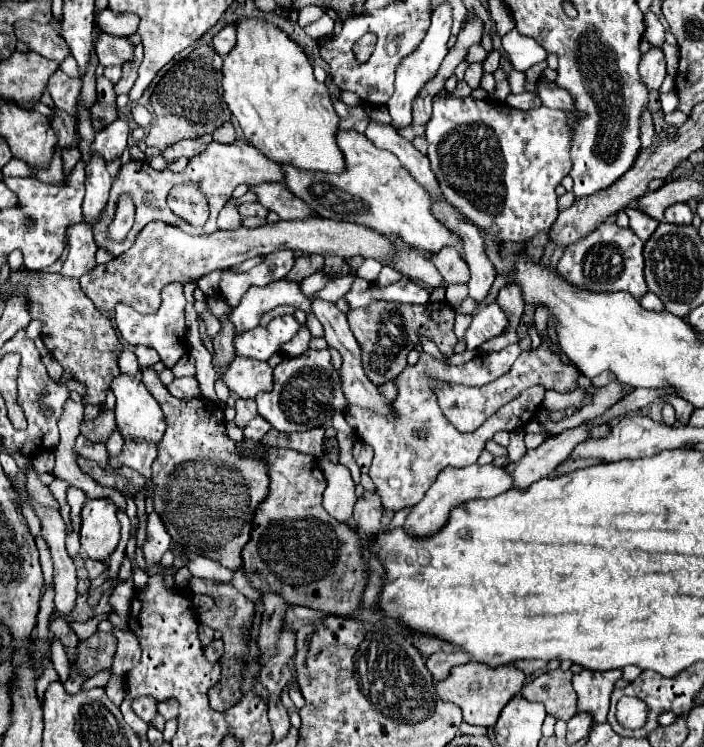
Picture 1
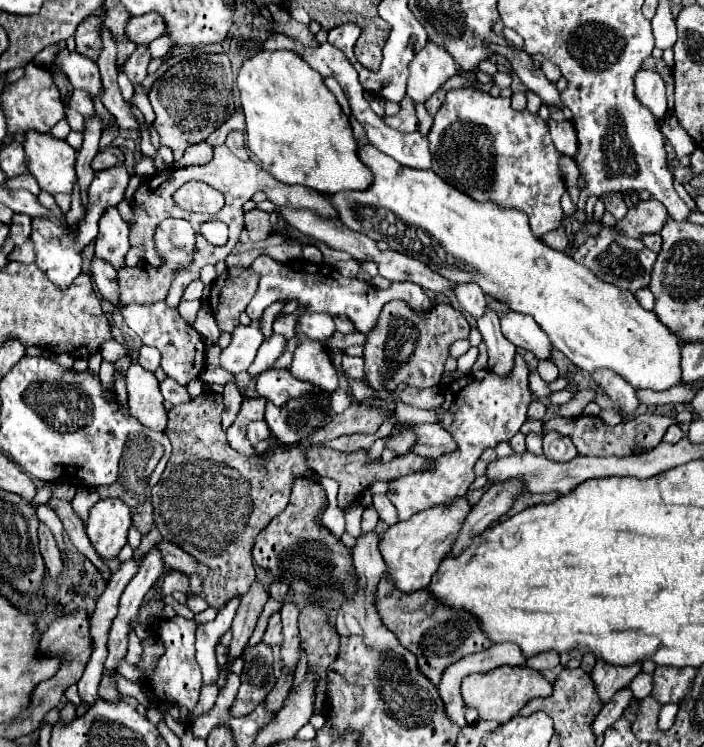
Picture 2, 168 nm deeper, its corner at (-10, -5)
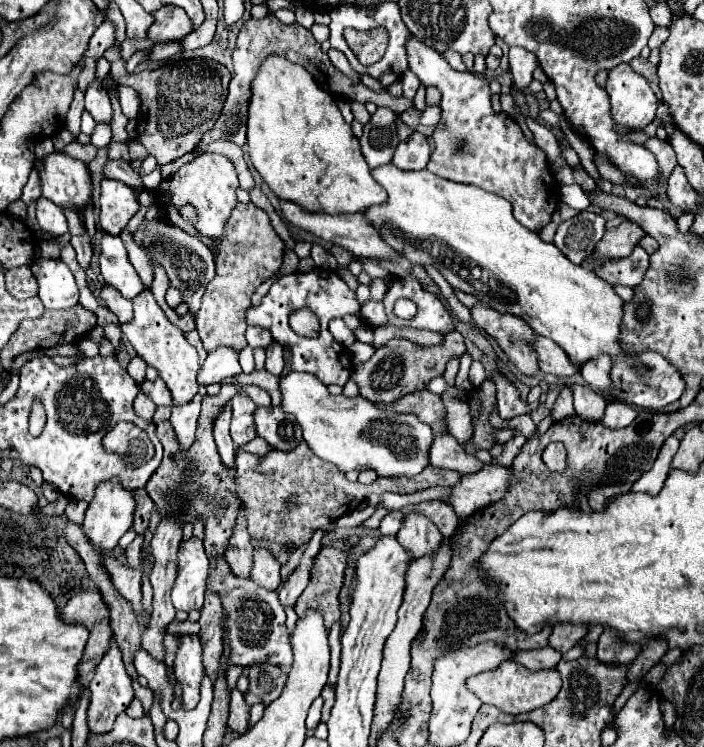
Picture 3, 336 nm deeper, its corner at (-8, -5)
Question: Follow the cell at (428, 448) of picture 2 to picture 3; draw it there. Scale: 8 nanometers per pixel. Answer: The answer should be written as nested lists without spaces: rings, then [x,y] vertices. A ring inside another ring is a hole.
[[[444,434],[442,438],[434,438],[434,446],[430,450],[430,464],[436,468],[456,470],[458,474],[474,474],[482,470],[482,462],[474,456],[466,454],[466,450],[458,444],[452,434]]]

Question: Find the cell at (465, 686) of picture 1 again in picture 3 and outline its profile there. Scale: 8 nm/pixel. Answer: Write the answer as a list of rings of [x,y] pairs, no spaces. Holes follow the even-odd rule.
[[[506,660],[506,662],[502,662],[502,666],[494,668],[494,670],[486,670],[486,672],[472,676],[468,680],[468,686],[484,704],[496,706],[506,714],[522,714],[522,712],[530,712],[530,710],[536,710],[536,708],[548,704],[558,694],[560,674],[556,668],[532,672],[514,660]]]

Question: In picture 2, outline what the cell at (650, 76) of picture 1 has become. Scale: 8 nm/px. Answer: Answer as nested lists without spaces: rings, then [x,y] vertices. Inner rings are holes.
[[[640,70],[636,74],[636,98],[644,102],[656,114],[656,118],[664,118],[668,110],[666,102],[666,82],[656,70]]]

